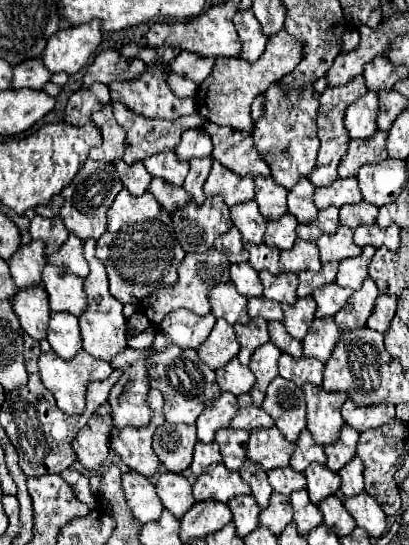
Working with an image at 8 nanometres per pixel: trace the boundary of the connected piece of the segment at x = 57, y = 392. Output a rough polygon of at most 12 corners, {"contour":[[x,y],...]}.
{"contour":[[81,351],[65,361],[39,357],[43,385],[67,415],[85,411],[87,383],[111,375],[107,361]]}

